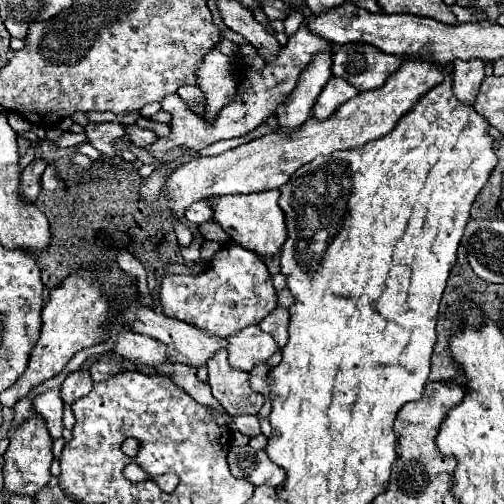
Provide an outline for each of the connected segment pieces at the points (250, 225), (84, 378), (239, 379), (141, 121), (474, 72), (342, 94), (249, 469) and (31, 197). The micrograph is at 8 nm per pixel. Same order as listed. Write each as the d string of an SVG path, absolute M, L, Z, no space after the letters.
M260 191L254 195L224 195L222 199L212 199L212 209L214 209L214 221L220 223L220 227L232 237L234 243L256 251L262 257L272 257L278 255L284 241L288 239L286 235L286 219L282 209L278 207L278 197L280 191Z
M86 369L74 371L74 373L68 375L66 381L62 383L62 399L64 399L66 405L72 405L76 399L88 395L90 389L92 389L90 371L86 371Z
M226 349L218 351L206 367L212 395L222 403L228 415L256 415L260 411L264 395L250 389L246 371L234 369L228 363Z
M140 117L135 123L140 127L154 131L158 137L167 137L170 134L171 129L168 124L146 120L146 118Z
M456 59L452 73L452 89L454 97L464 105L474 105L480 83L484 79L484 63L480 59L472 61L460 61Z
M332 77L332 79L326 83L326 87L322 89L322 93L320 93L320 97L318 97L316 105L314 105L314 117L320 119L320 121L328 119L330 115L334 115L334 111L336 111L342 103L346 103L348 99L352 99L356 93L358 93L358 91L356 91L350 83L346 83L344 79Z
M250 445L232 447L228 453L230 473L238 479L246 479L252 485L270 485L278 487L286 473L268 459L266 451L256 451Z
M36 159L34 163L30 163L22 175L20 175L20 195L22 199L34 203L38 199L38 193L40 193L40 175L44 173L46 169L46 163L44 159Z

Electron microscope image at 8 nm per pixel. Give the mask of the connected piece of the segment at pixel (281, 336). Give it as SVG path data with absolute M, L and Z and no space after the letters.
M276 307L266 319L262 319L260 329L270 333L276 339L276 343L280 347L284 347L286 339L288 339L288 319L290 319L288 309L286 307Z

